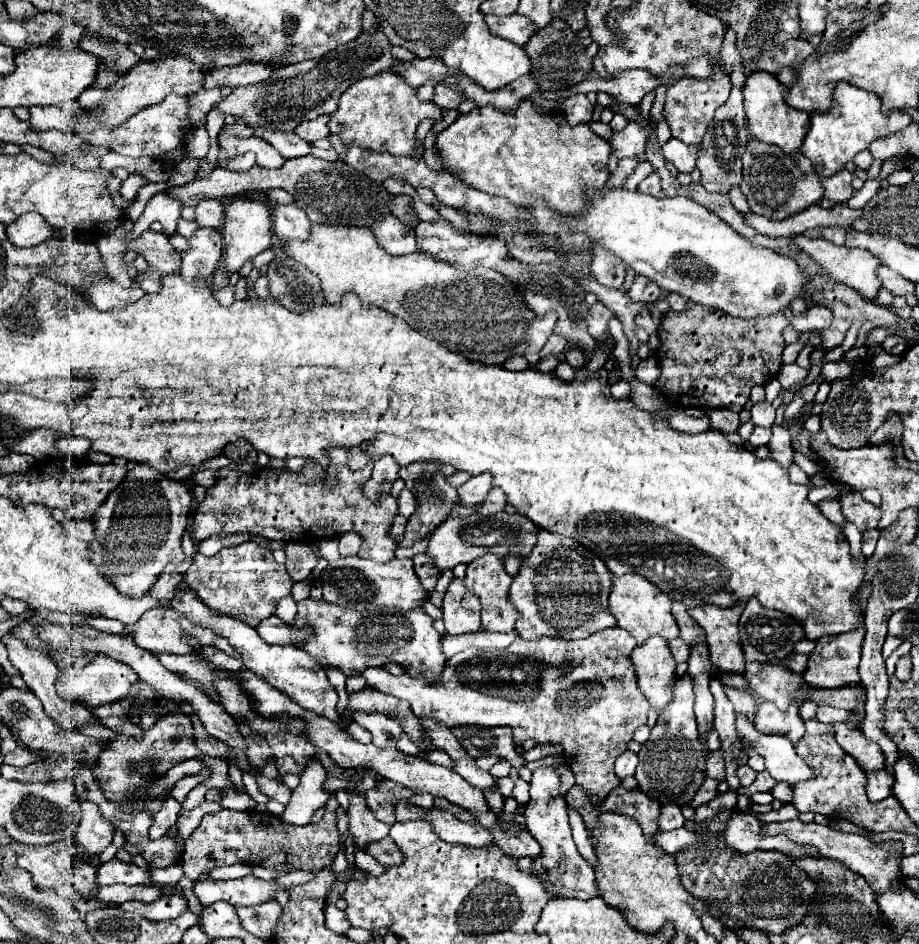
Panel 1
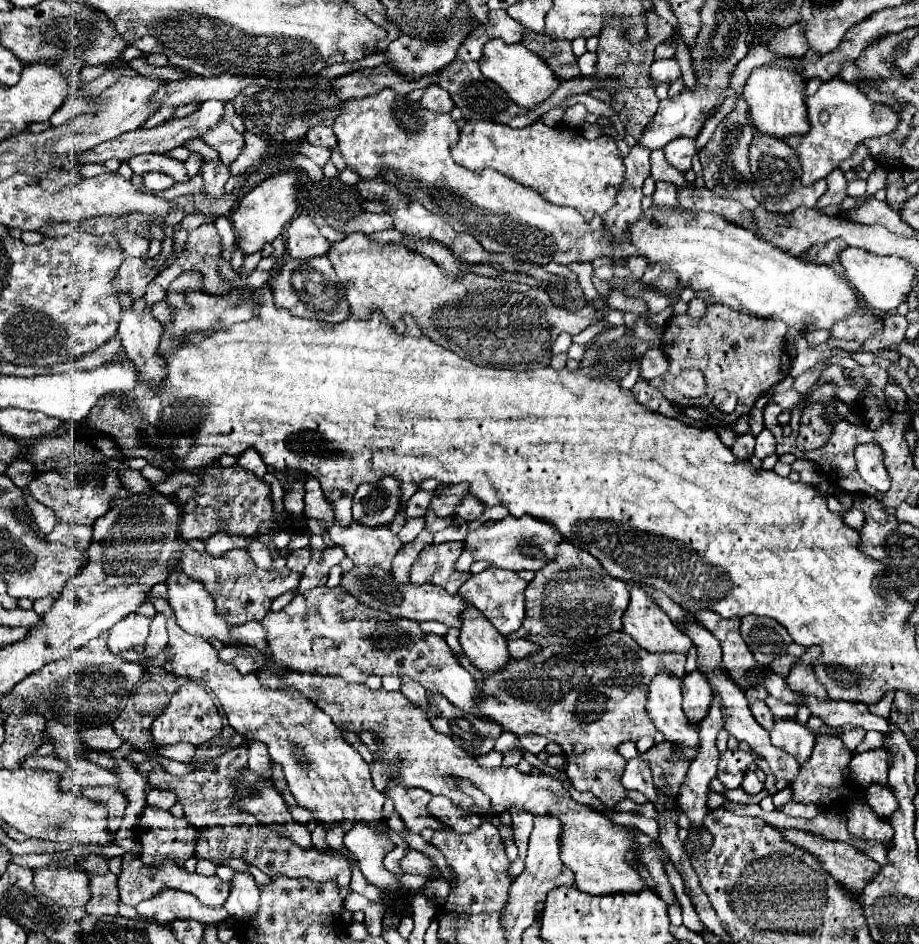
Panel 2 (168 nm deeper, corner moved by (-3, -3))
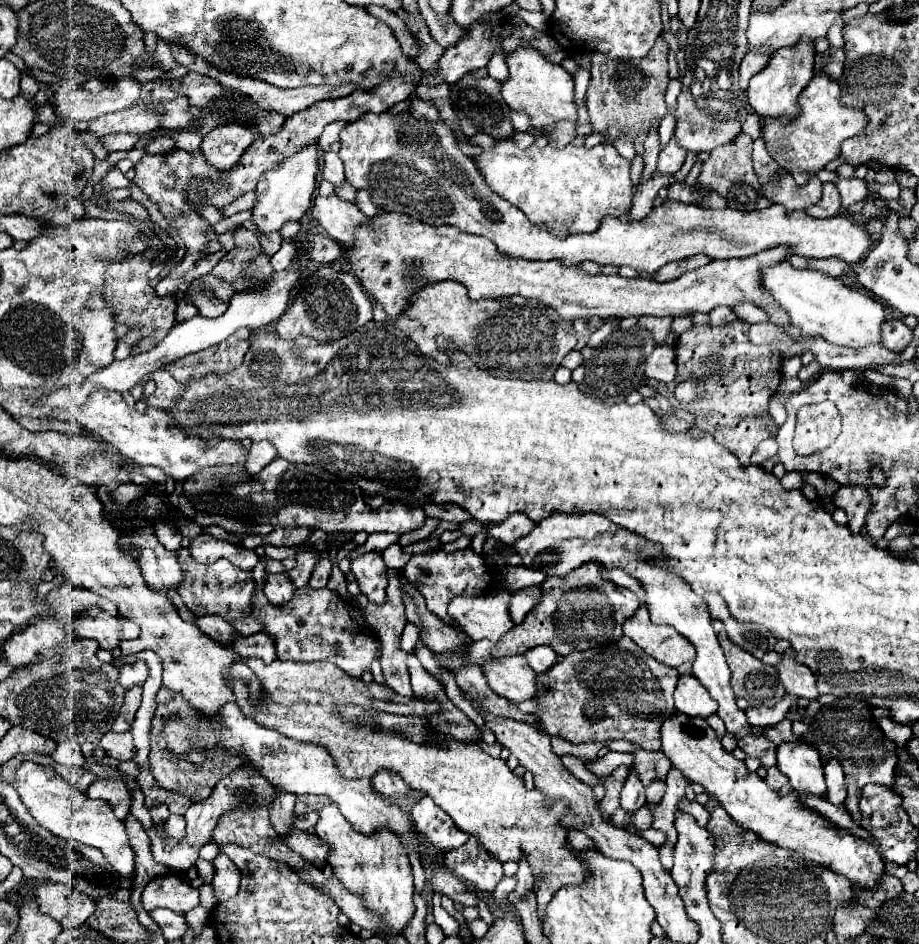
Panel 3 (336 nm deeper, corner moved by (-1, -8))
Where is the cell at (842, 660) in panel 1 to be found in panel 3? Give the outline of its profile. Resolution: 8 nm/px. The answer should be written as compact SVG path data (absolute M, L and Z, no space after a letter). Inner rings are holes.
M784 656L776 668L778 668L780 682L784 684L788 694L796 694L796 696L802 696L802 698L808 698L808 700L818 698L816 676L808 666L798 664L794 658Z

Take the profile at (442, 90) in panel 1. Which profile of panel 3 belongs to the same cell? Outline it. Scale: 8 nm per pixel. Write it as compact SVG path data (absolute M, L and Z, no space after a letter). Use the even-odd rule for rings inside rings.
M412 96L410 98L410 114L418 114L420 118L426 118L426 120L438 120L438 112L436 112L436 106L432 102L426 102L426 100L420 100L418 96Z

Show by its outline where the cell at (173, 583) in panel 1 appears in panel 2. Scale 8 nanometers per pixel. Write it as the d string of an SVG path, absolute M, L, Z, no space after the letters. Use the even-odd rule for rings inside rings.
M156 613L152 623L150 623L150 637L148 637L148 647L146 647L146 655L152 657L156 653L160 653L168 643L168 633L166 633L166 617L162 613Z

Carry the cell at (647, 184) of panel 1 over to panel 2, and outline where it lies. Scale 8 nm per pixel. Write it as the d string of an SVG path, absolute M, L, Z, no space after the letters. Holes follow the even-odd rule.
M656 181L656 191L652 195L652 203L656 207L678 207L676 185L666 183L666 181Z

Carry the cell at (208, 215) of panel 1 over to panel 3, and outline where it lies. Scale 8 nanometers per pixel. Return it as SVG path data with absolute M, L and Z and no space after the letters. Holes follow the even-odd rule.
M228 122L210 130L202 140L202 154L216 170L234 168L256 134L244 122Z

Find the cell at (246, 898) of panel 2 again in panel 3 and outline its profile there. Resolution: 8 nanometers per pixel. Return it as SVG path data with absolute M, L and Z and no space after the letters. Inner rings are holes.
M220 852L212 860L212 866L214 866L212 888L214 888L216 898L220 902L230 900L232 896L236 896L236 892L240 888L240 872L238 872L238 868L234 866L234 862L228 856L224 856L224 852Z

